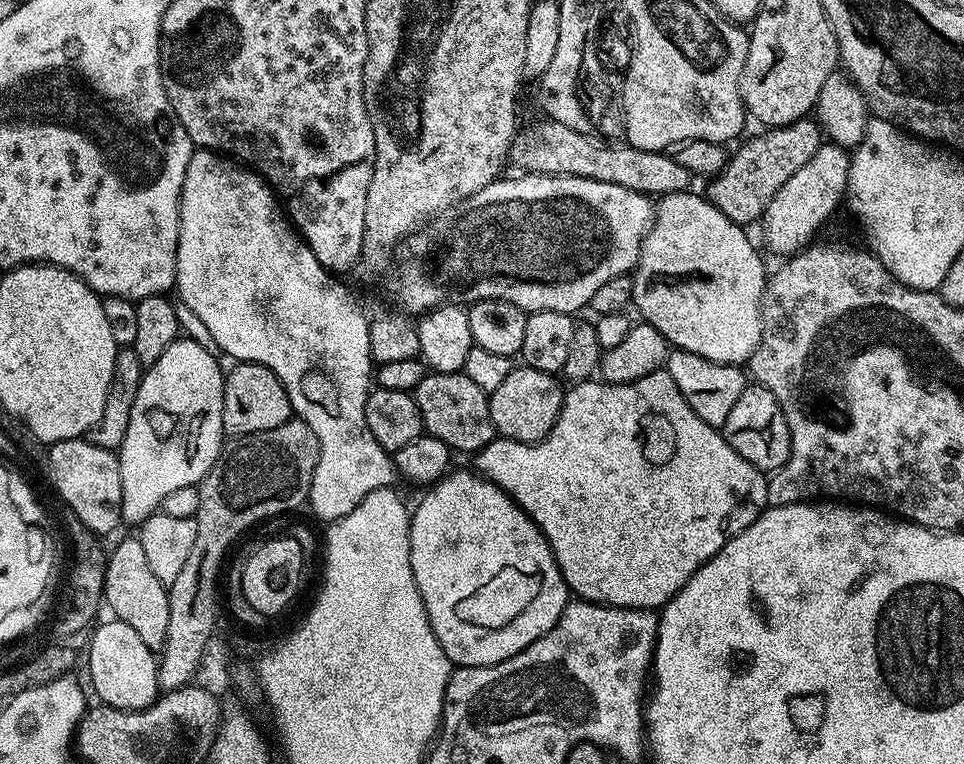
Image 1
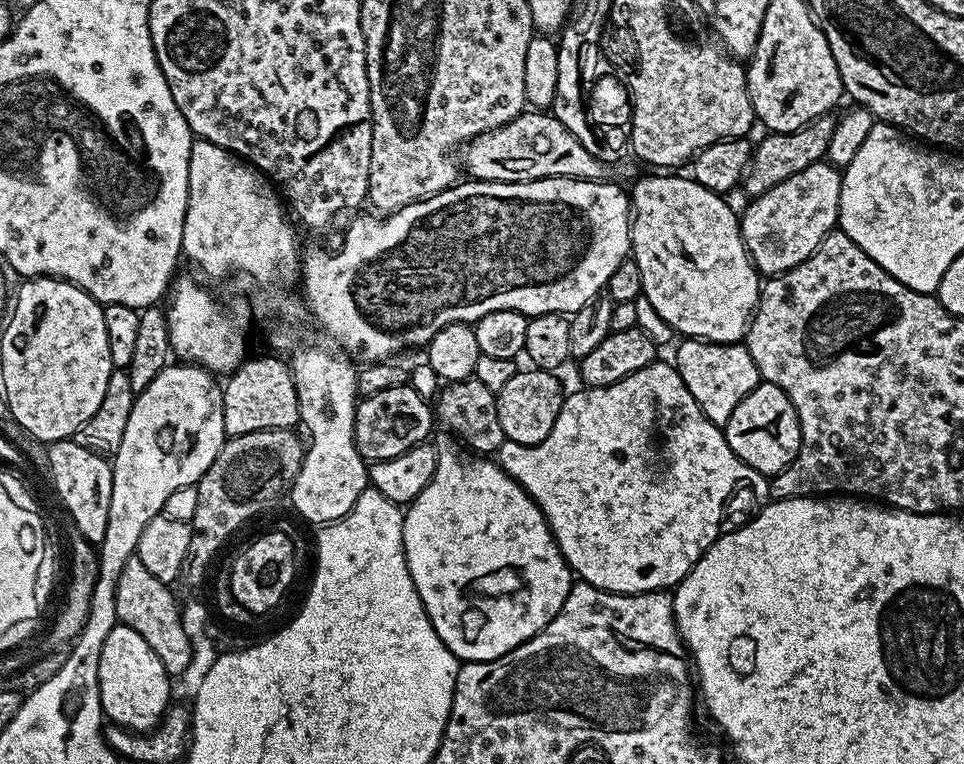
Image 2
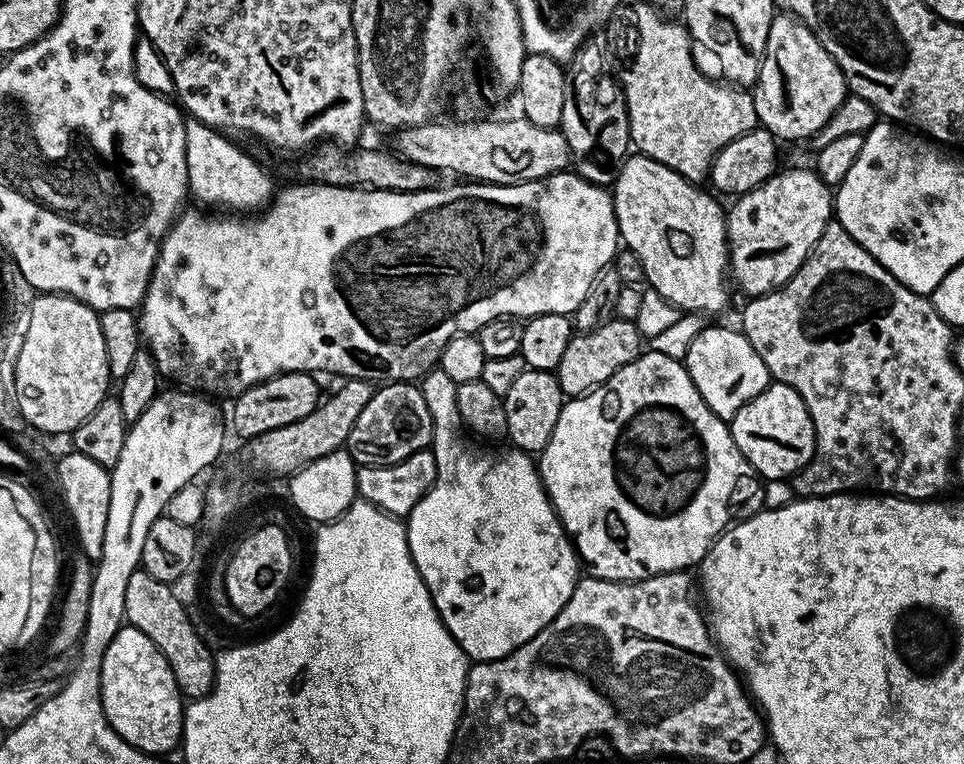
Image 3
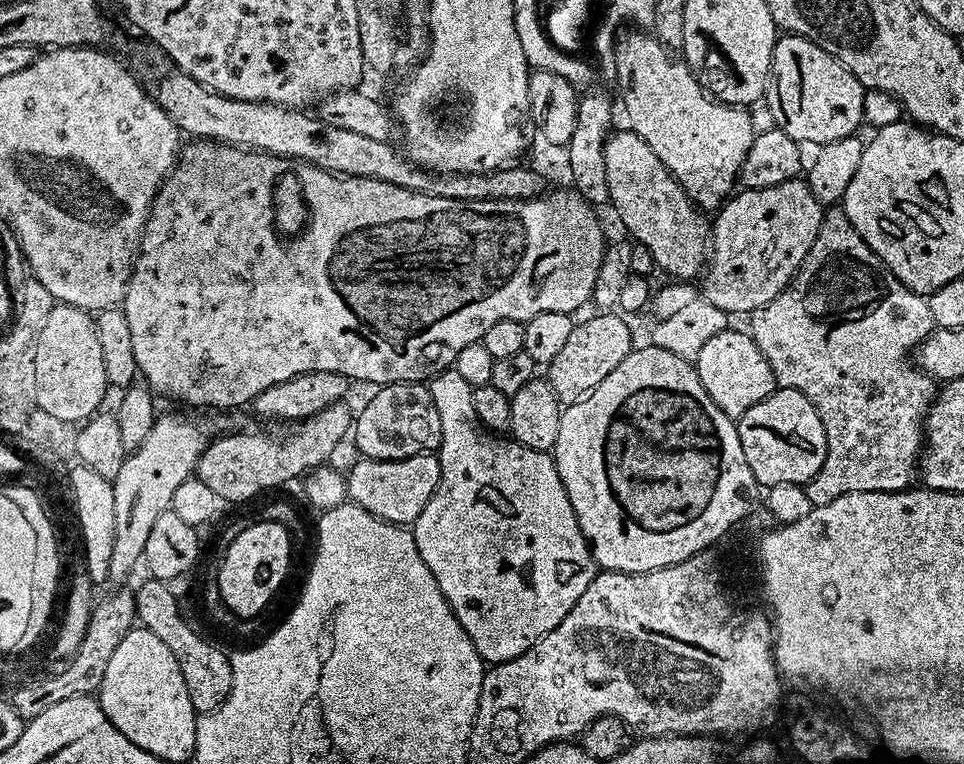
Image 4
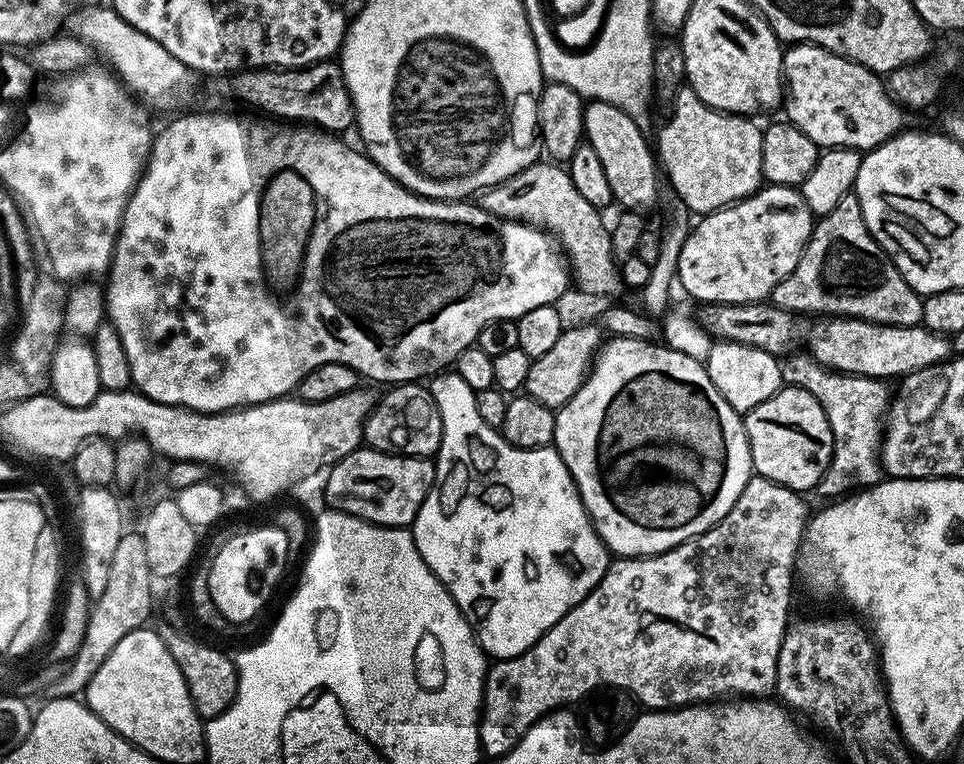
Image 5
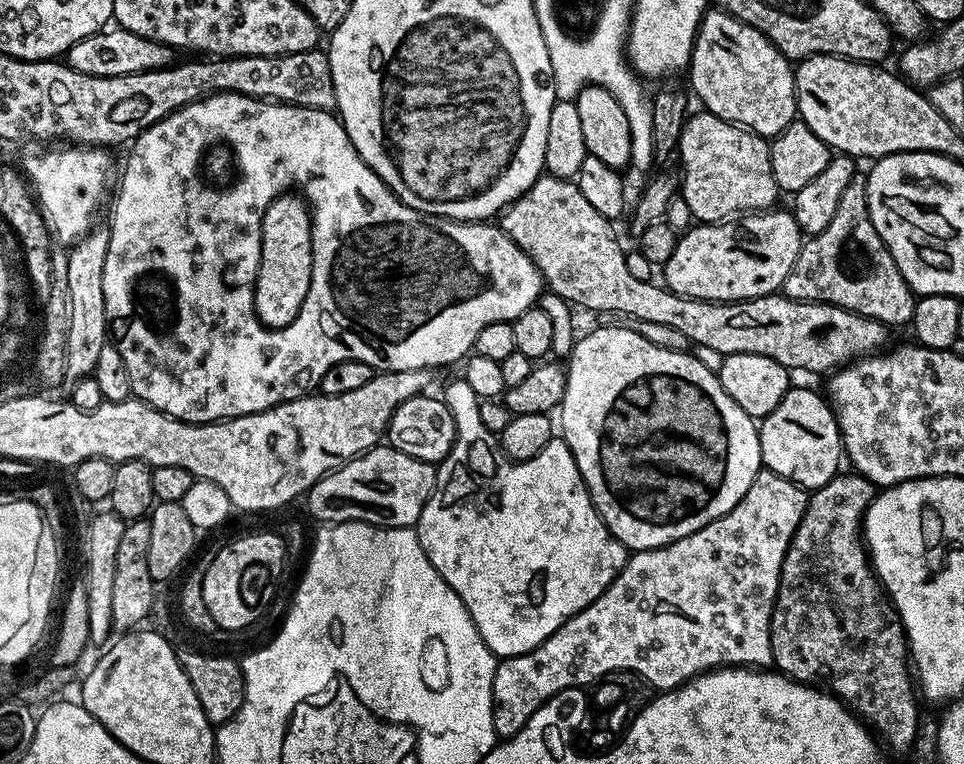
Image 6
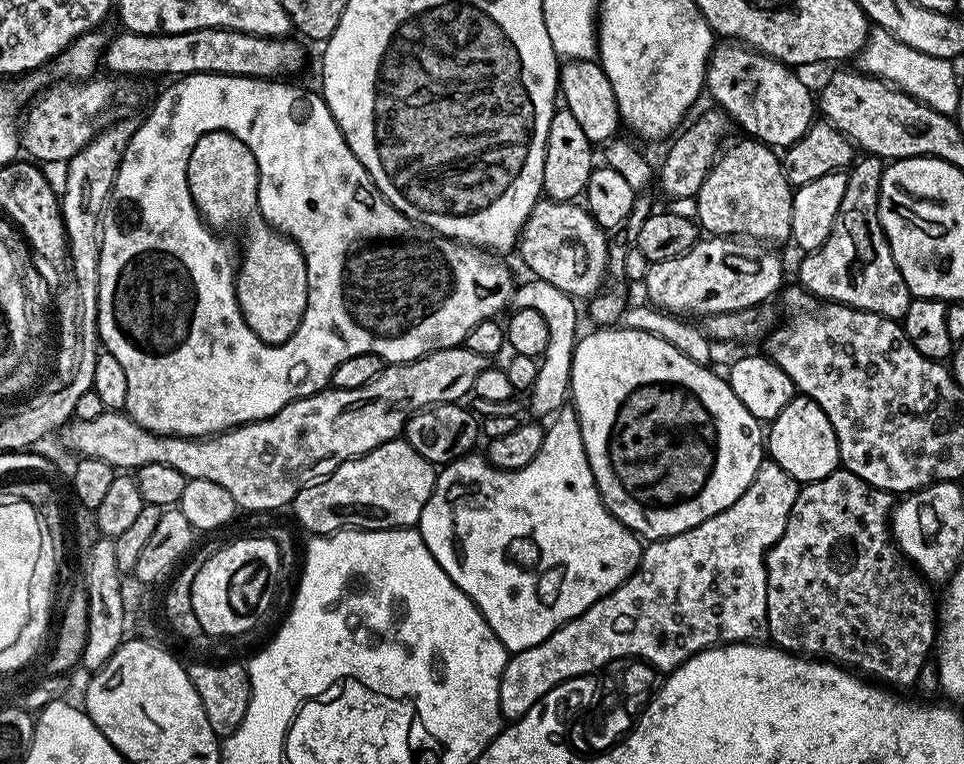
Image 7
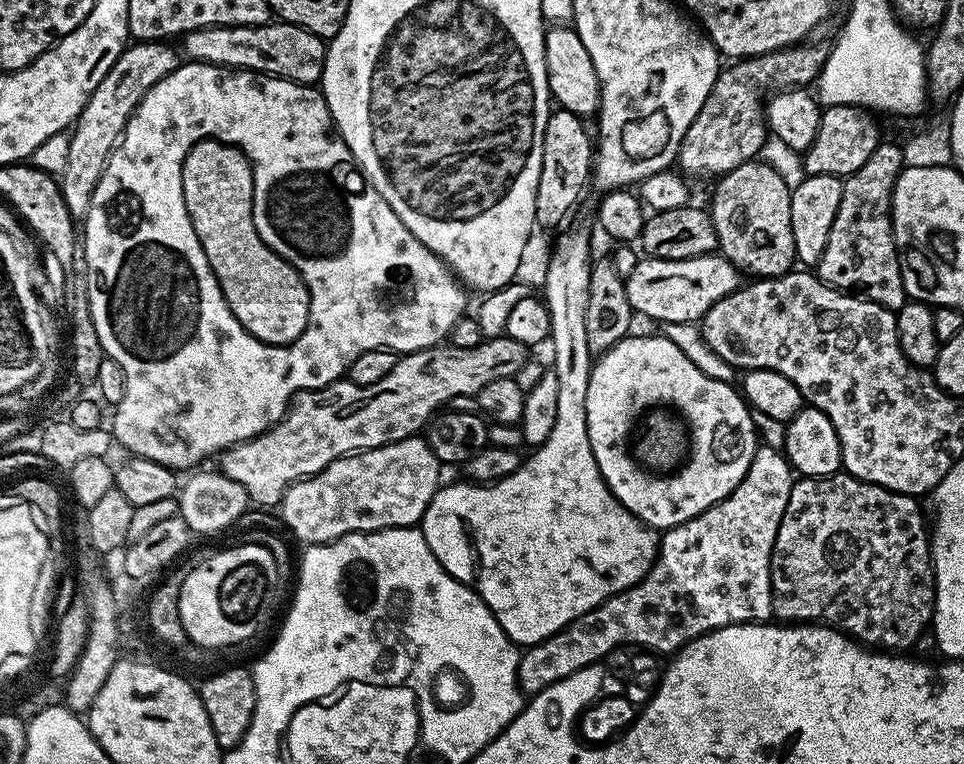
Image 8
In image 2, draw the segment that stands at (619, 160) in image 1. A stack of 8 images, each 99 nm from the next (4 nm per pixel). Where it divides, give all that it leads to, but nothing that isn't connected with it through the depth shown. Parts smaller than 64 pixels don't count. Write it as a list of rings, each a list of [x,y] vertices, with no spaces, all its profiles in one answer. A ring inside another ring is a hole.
[[[525,110],[509,124],[475,136],[463,145],[462,168],[474,180],[497,180],[503,184],[517,184],[546,178],[570,178],[571,180],[599,180],[601,182],[635,181],[638,176],[635,163],[611,164],[602,162],[558,122],[554,114],[544,110]]]

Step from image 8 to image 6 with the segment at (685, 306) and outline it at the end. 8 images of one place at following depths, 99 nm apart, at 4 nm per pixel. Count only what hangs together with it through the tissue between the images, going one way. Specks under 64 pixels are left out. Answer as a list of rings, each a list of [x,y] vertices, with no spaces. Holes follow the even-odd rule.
[[[765,210],[741,215],[731,222],[700,222],[689,227],[689,232],[677,239],[674,254],[662,266],[663,283],[680,296],[721,302],[779,293],[800,253],[802,233],[791,211],[776,211]]]

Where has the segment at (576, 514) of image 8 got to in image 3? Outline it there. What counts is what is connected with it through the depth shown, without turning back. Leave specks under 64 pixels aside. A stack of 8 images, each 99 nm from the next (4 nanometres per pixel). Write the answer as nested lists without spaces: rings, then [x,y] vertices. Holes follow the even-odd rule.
[[[438,366],[430,372],[425,372],[418,384],[420,393],[426,398],[426,406],[430,410],[430,418],[432,419],[430,451],[436,459],[436,481],[433,482],[429,492],[419,500],[414,506],[414,510],[408,513],[406,517],[408,549],[422,582],[426,582],[426,586],[430,590],[430,598],[434,602],[446,630],[450,630],[450,634],[458,642],[458,646],[462,646],[462,650],[468,655],[469,661],[503,660],[518,646],[530,642],[530,638],[537,636],[559,614],[562,606],[566,606],[570,594],[574,594],[576,589],[576,581],[581,575],[582,564],[576,555],[576,549],[568,533],[564,531],[564,525],[561,524],[555,508],[552,507],[548,492],[544,489],[544,483],[540,480],[540,469],[537,461],[527,452],[519,450],[495,452],[492,449],[495,447],[485,446],[473,439],[458,414],[456,386],[457,384],[450,378],[450,374],[446,374]]]

